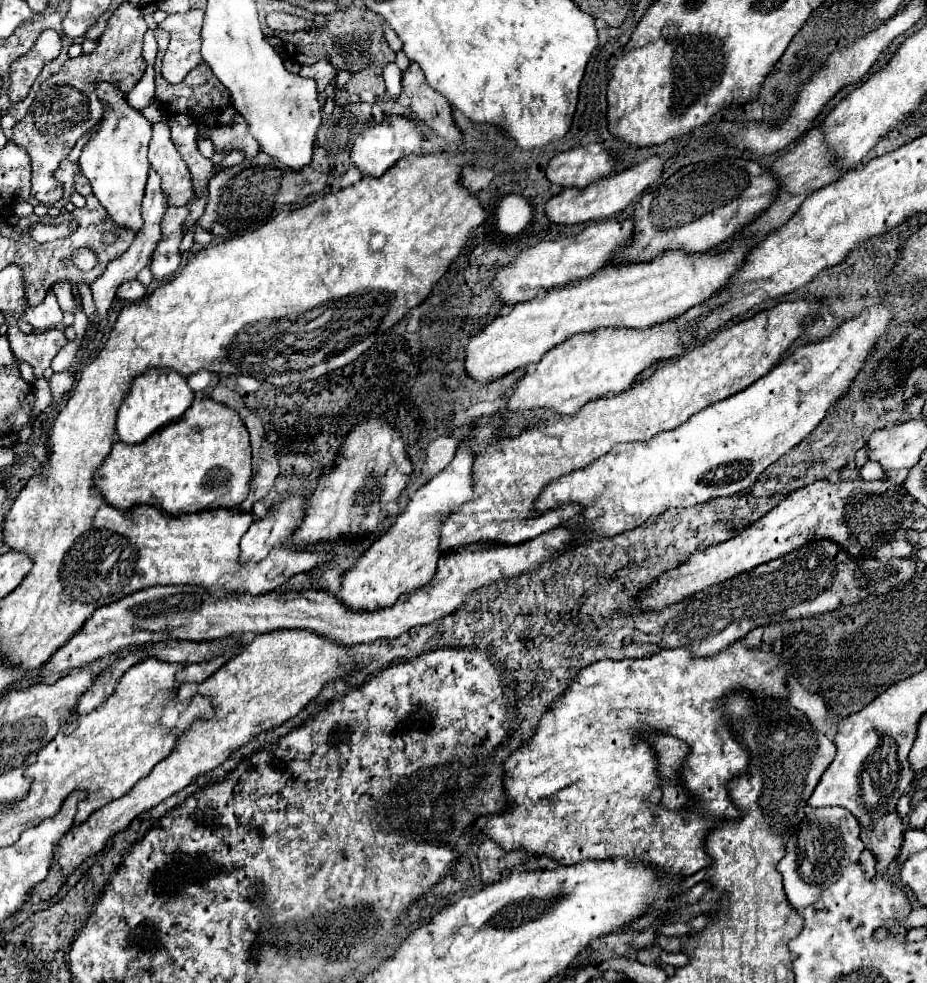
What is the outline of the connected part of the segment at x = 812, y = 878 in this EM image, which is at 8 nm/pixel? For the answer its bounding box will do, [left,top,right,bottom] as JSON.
[777,806,865,908]

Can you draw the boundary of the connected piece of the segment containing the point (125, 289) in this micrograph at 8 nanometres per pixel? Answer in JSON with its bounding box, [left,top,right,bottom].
[117,280,147,302]

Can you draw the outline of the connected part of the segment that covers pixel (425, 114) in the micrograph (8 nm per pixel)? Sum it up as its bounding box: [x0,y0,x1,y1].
[403,62,461,142]

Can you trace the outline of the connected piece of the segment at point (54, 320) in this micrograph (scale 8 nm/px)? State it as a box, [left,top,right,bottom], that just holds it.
[21,290,63,330]

